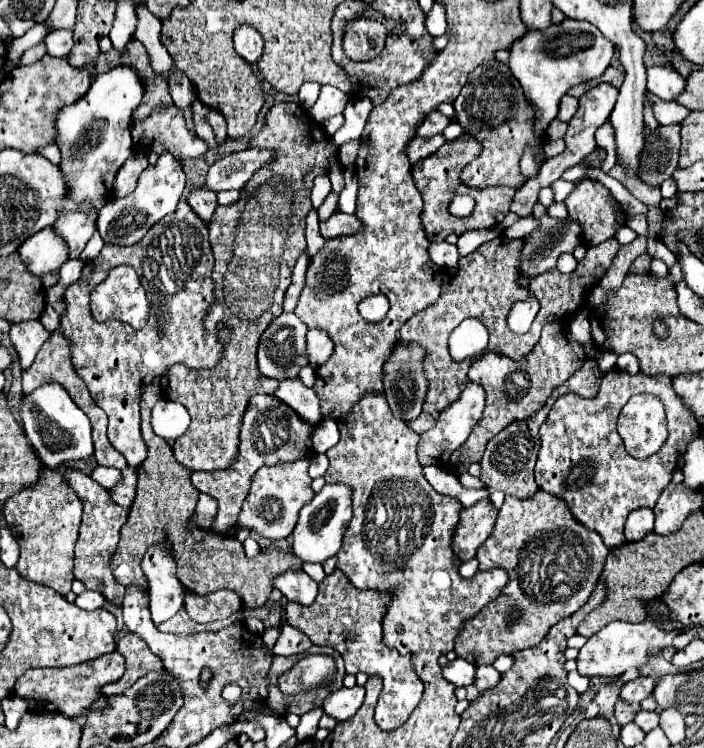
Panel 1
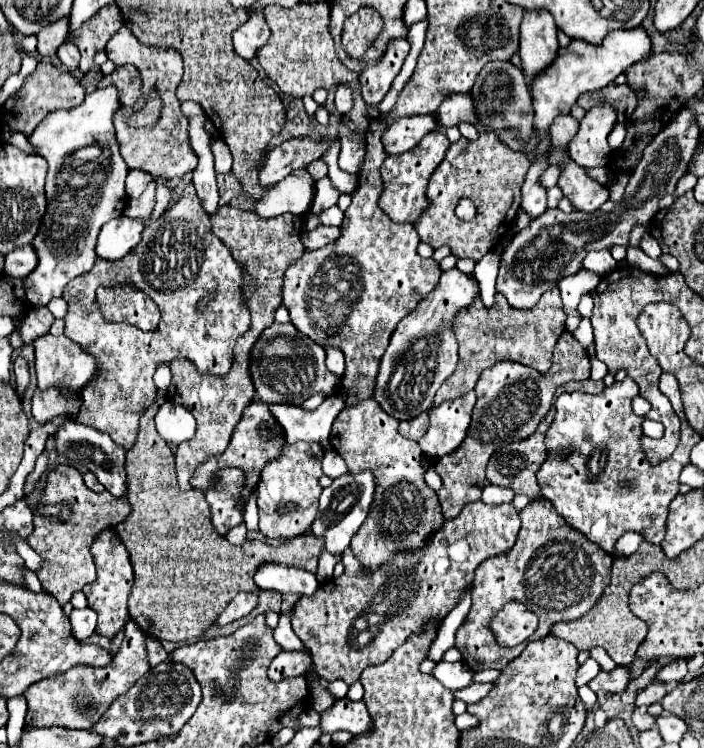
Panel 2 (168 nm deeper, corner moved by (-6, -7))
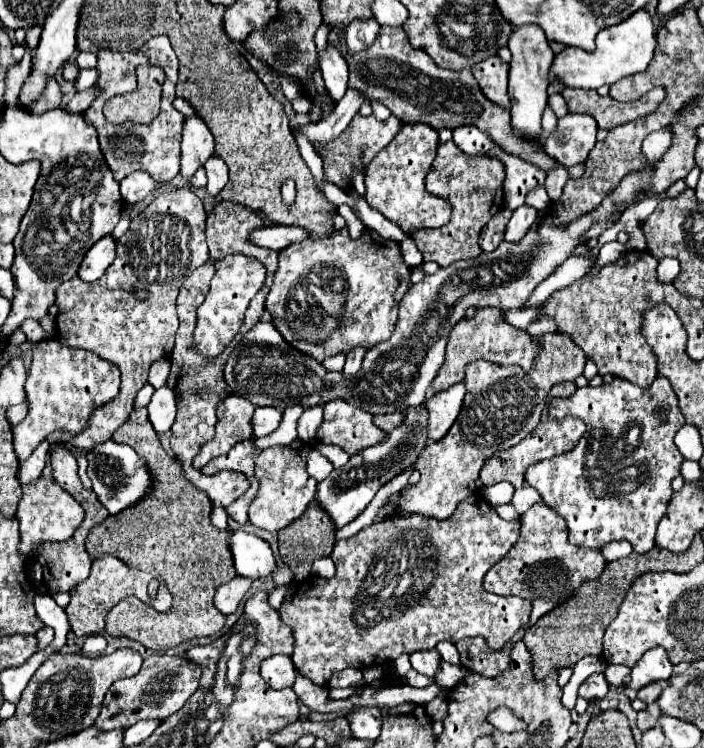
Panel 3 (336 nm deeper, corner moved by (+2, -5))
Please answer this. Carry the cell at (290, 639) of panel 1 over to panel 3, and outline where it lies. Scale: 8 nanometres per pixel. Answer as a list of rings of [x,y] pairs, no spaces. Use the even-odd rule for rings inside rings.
[[[273,655],[261,663],[261,677],[271,689],[291,687],[295,681],[295,665],[289,655]]]

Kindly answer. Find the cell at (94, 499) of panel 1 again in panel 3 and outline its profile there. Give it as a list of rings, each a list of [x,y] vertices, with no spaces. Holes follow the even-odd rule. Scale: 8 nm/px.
[[[103,555],[99,559],[93,561],[93,567],[91,567],[91,575],[81,581],[79,585],[75,585],[71,589],[71,603],[67,605],[67,617],[69,617],[69,623],[71,623],[71,629],[75,635],[97,635],[97,633],[103,633],[105,631],[105,617],[107,613],[119,603],[123,601],[125,597],[129,595],[135,595],[139,597],[141,601],[145,603],[151,603],[157,611],[167,611],[171,607],[171,595],[167,593],[167,587],[165,583],[161,581],[159,583],[159,593],[157,597],[151,597],[149,591],[147,591],[147,585],[149,581],[155,579],[153,573],[143,573],[143,571],[135,571],[135,569],[129,569],[123,561],[119,561],[117,557],[113,555]]]

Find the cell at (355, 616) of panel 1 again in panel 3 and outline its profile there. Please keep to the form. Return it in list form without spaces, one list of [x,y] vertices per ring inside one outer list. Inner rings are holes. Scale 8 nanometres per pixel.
[[[473,493],[465,501],[461,501],[461,505],[457,505],[455,513],[449,519],[445,519],[445,521],[439,521],[439,519],[433,519],[433,517],[425,517],[425,515],[401,515],[401,517],[395,517],[391,521],[385,519],[385,521],[373,523],[373,525],[361,529],[357,535],[353,535],[349,539],[341,539],[335,545],[333,553],[331,553],[331,559],[335,561],[335,567],[337,567],[335,577],[331,577],[331,579],[323,579],[323,577],[307,577],[307,579],[303,579],[297,585],[297,589],[295,589],[293,601],[291,603],[283,603],[281,609],[279,609],[281,621],[285,621],[285,625],[289,625],[293,629],[295,651],[293,651],[291,659],[293,659],[297,671],[301,671],[305,677],[309,677],[315,685],[327,685],[329,677],[335,671],[343,671],[347,667],[365,669],[365,667],[383,663],[383,659],[385,659],[385,663],[391,663],[401,653],[411,653],[413,649],[433,649],[439,641],[457,643],[463,637],[485,637],[489,649],[493,649],[493,651],[501,649],[529,621],[531,605],[529,605],[527,599],[521,599],[521,597],[503,597],[503,595],[487,593],[481,587],[481,581],[483,581],[487,569],[493,567],[493,563],[497,563],[515,545],[517,539],[519,539],[519,521],[505,521],[505,519],[501,519],[497,515],[497,511],[479,493]]]

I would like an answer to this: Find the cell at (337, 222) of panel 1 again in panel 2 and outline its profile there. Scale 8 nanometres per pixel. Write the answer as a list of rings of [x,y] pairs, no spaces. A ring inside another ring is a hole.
[[[317,227],[309,233],[301,233],[299,239],[301,239],[305,249],[321,249],[327,243],[331,243],[333,239],[337,239],[339,233],[341,233],[339,227]]]

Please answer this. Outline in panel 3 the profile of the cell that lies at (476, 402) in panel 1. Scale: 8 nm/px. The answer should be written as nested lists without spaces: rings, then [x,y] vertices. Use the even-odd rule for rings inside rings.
[[[457,383],[447,391],[435,393],[427,399],[427,439],[439,441],[451,429],[453,421],[457,419],[465,397],[465,385]]]

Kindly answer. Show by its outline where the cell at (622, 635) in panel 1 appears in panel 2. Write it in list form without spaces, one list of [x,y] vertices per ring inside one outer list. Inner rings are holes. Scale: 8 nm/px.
[[[617,667],[613,671],[601,671],[591,683],[589,683],[589,689],[593,693],[599,693],[599,691],[605,691],[605,693],[621,693],[625,691],[629,683],[629,667]]]

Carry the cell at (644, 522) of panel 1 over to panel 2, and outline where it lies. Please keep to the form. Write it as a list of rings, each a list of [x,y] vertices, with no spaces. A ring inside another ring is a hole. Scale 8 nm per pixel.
[[[629,531],[629,533],[625,533],[621,539],[617,539],[615,549],[613,549],[613,557],[629,557],[629,555],[633,555],[633,553],[639,549],[641,543],[643,543],[641,535]]]

